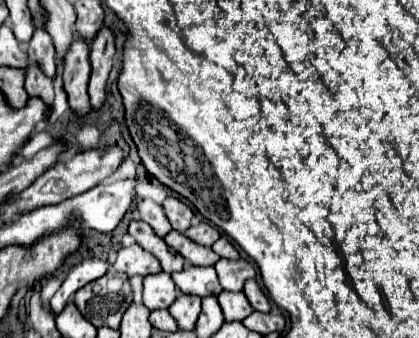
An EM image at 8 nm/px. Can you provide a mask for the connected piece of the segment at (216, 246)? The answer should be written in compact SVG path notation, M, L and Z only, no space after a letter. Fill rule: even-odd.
M222 236L218 242L214 242L214 244L212 244L212 250L214 250L220 258L232 258L232 260L240 258L240 256L238 256L238 250L230 244L230 240L228 240L226 236Z

